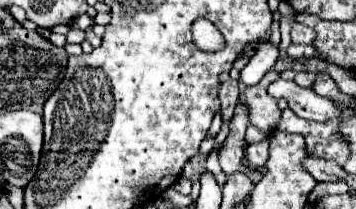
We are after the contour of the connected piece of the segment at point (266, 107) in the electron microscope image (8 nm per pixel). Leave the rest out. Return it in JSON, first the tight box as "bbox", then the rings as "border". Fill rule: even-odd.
{"bbox":[246,70,282,134],"border":[[[270,70],[262,82],[254,88],[246,88],[246,104],[250,106],[250,122],[264,134],[272,134],[280,124],[282,110],[278,108],[278,102],[266,92],[268,84],[278,78],[278,72]]]}

